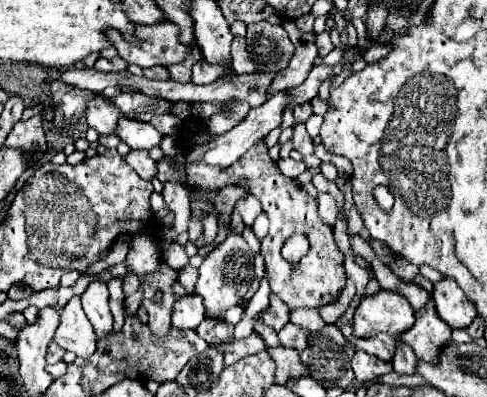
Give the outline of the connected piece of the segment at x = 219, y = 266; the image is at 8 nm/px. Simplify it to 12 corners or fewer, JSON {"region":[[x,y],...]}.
{"region":[[231,232],[205,256],[195,294],[223,318],[255,274],[253,252]]}

